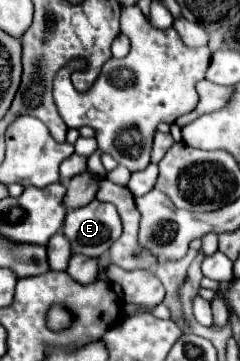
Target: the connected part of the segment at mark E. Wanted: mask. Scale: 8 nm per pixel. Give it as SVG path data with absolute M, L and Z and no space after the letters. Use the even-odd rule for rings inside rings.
M93 200L69 210L61 230L71 240L73 254L99 258L121 236L121 218L113 204Z

